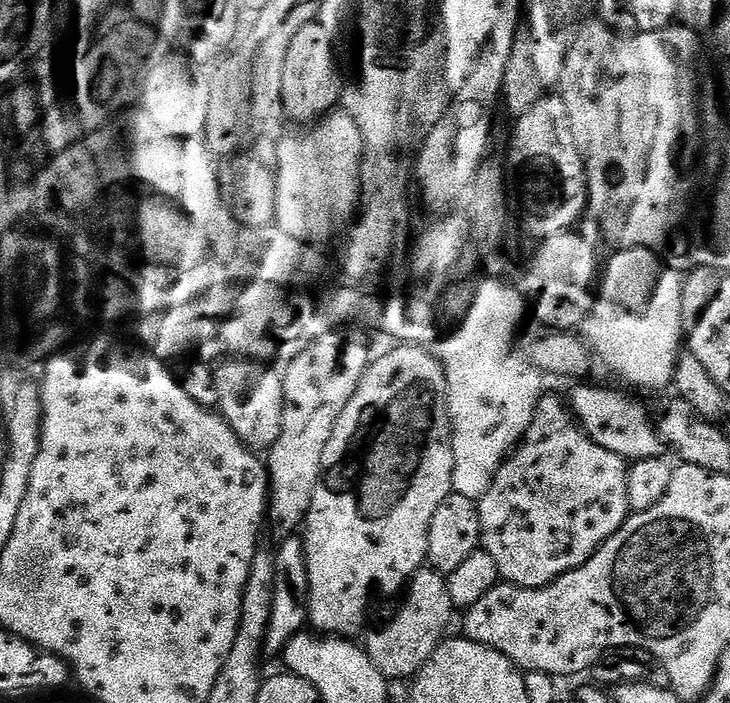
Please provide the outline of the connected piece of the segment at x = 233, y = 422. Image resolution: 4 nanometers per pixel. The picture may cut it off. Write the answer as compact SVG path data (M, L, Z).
M228 358L223 362L217 363L214 368L214 386L218 386L218 412L223 416L229 426L234 430L234 434L239 440L246 445L247 448L253 450L267 450L274 446L274 442L278 442L278 434L282 434L282 406L284 405L284 378L279 371L275 372L275 367L269 366L264 362L253 362L243 358Z

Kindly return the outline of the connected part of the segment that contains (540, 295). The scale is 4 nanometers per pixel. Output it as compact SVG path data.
M576 230L554 234L554 238L546 238L539 241L537 248L540 249L533 256L531 253L530 259L526 264L526 271L522 276L522 281L524 280L522 288L526 293L526 300L530 305L531 315L533 312L548 327L545 328L548 330L579 329L592 310L594 289L598 284L598 264L596 268L597 249L590 242L586 242L586 238L582 238L579 231Z

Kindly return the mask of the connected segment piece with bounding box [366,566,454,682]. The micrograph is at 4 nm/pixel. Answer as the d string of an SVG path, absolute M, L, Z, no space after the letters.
M425 566L412 577L407 585L408 597L404 605L396 612L396 617L385 628L377 632L369 631L366 651L369 658L378 666L378 670L390 682L396 680L411 681L430 662L449 635L448 627L452 624L454 609L450 602L450 590L445 573L437 572L431 566Z

